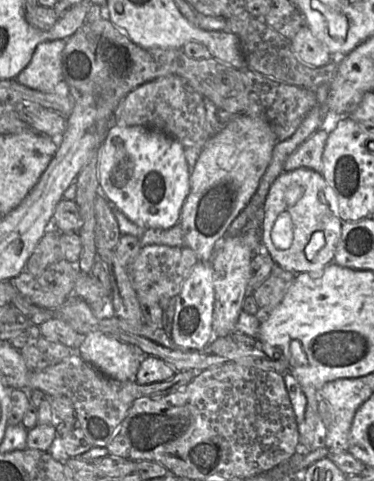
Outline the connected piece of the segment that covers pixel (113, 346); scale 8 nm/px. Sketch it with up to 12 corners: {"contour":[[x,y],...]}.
{"contour":[[102,332],[79,355],[105,376],[134,379],[145,354]]}

